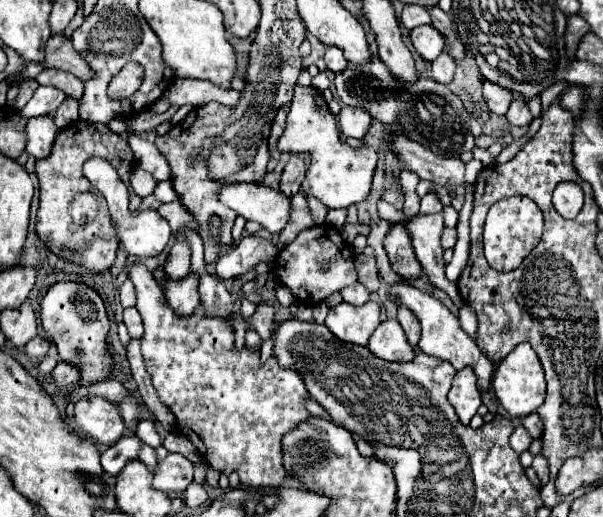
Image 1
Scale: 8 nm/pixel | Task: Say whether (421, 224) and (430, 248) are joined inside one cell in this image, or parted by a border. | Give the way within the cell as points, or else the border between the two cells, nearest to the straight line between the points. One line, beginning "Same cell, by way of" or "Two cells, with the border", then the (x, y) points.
Same cell, by way of (425, 236)

